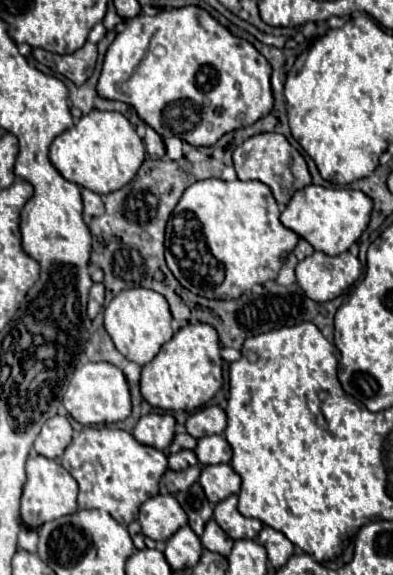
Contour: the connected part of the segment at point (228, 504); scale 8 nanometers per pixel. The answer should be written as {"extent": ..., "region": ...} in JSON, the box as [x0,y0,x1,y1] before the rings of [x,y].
{"extent":[214,494,264,540],"region":[[[232,494],[230,498],[218,502],[216,508],[214,508],[214,520],[234,540],[240,540],[240,538],[256,540],[264,524],[260,520],[254,520],[254,518],[250,520],[250,518],[242,516],[236,506],[238,506],[238,496],[236,494]]]}

